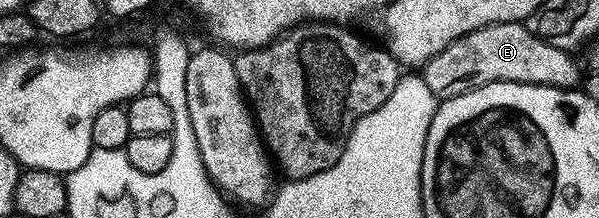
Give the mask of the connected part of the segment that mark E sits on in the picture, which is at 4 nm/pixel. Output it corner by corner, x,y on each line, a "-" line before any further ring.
500,22
479,28
443,48
423,66
427,88
438,100
454,98
469,90
478,90
492,82
518,82
528,86
554,86
572,90
578,85
581,70
574,55
537,38
528,25

